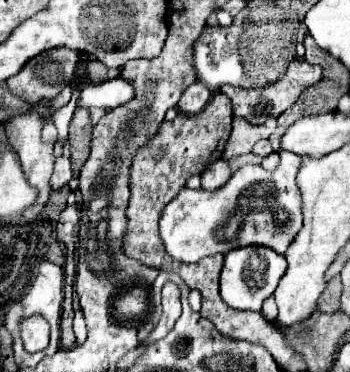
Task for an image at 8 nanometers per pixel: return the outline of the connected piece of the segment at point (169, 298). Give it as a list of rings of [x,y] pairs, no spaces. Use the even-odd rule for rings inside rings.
[[[168,282],[162,288],[162,316],[154,330],[148,334],[148,342],[164,338],[178,318],[180,318],[180,290],[174,282]]]

